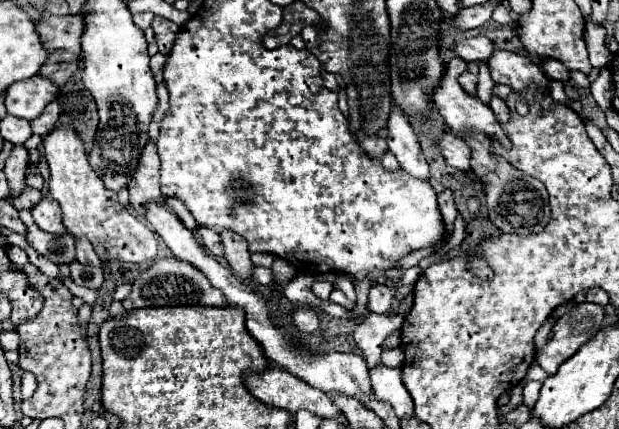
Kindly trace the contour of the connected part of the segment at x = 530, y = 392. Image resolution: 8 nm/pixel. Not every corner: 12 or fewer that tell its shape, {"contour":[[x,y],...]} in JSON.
{"contour":[[537,381],[526,383],[523,401],[530,409],[539,397],[542,384]]}

